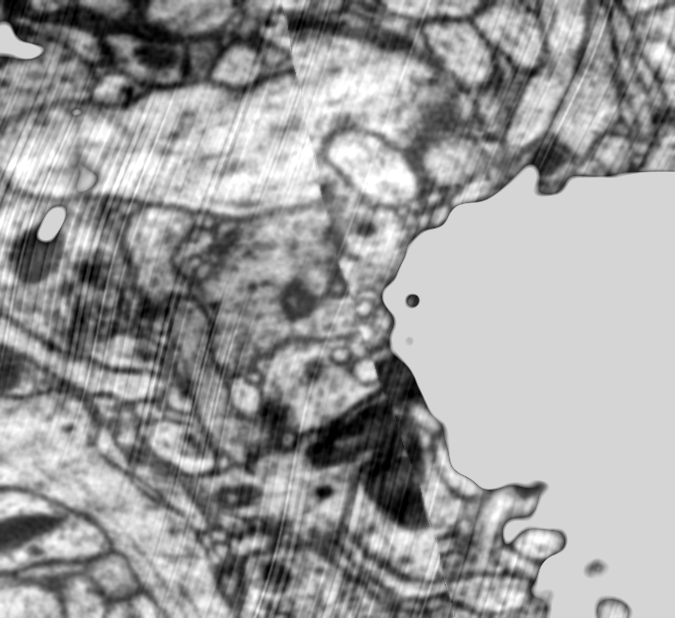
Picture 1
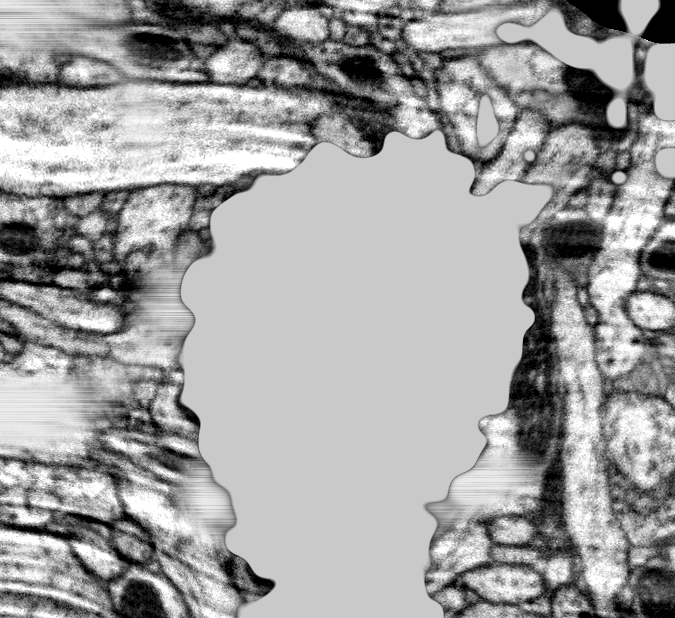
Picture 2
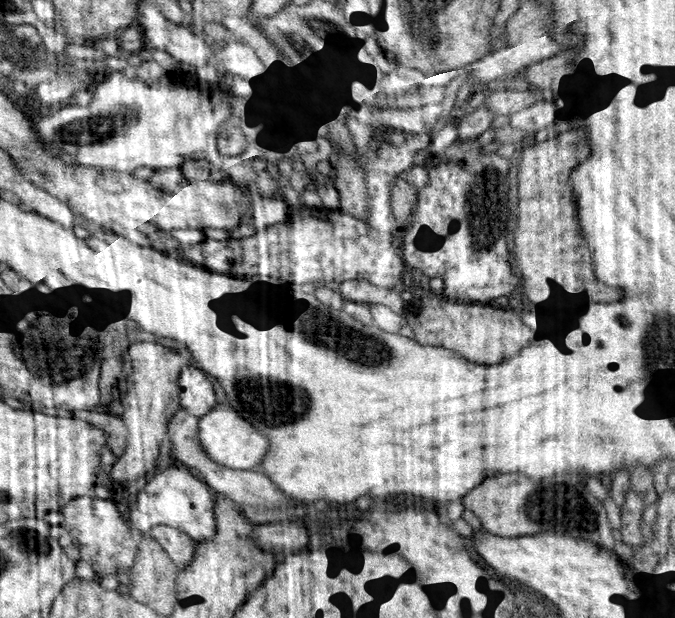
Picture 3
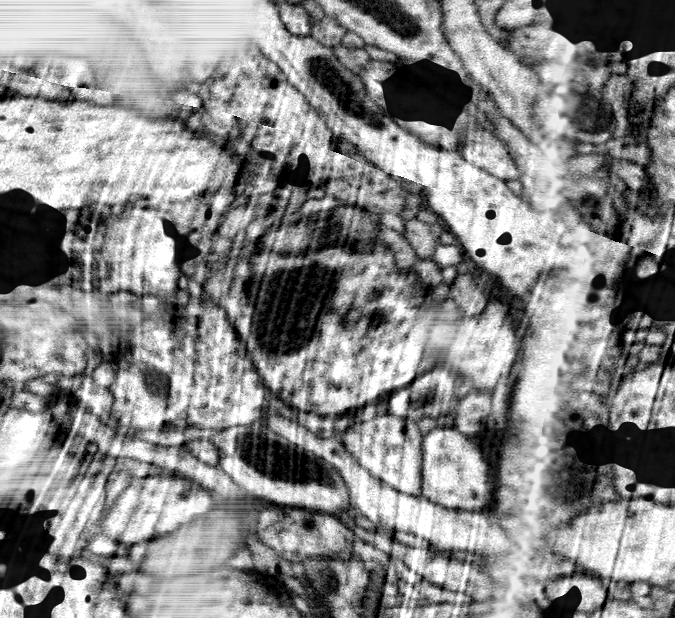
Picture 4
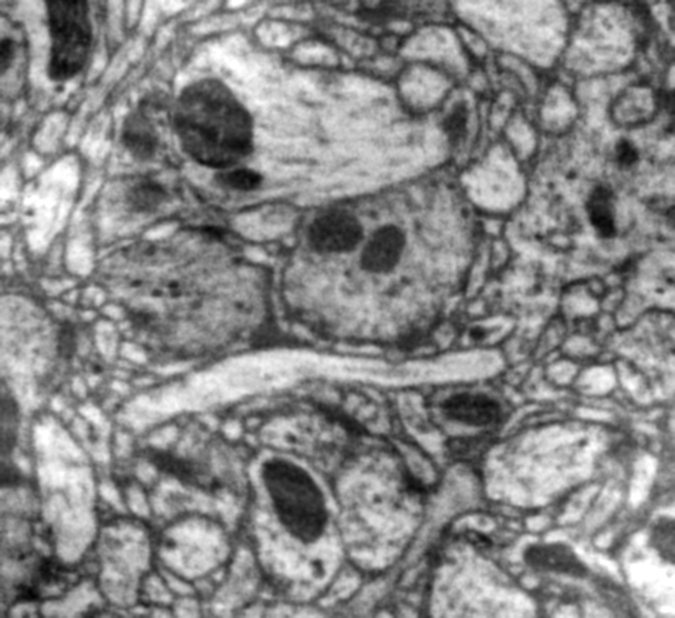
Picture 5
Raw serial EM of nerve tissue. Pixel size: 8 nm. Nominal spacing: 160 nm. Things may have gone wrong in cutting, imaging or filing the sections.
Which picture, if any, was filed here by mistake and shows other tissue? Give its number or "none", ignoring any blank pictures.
3

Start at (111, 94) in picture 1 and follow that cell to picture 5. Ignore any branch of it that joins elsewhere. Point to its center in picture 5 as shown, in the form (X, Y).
(558, 113)

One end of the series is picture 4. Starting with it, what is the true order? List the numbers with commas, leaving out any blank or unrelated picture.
4, 2, 1, 5

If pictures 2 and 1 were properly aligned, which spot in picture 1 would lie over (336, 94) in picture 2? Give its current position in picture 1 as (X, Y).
(329, 53)

